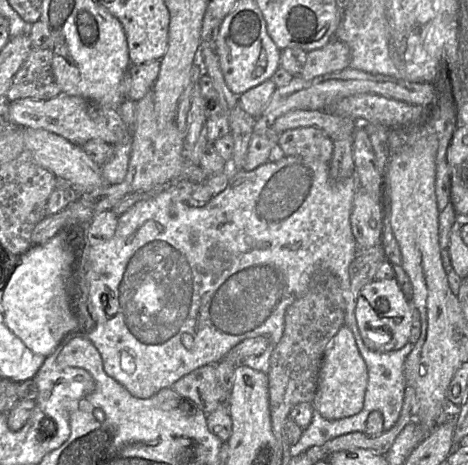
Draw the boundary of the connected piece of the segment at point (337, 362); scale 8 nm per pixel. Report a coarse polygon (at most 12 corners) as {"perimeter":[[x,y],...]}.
{"perimeter":[[343,324],[312,404],[328,420],[363,408],[366,363]]}

